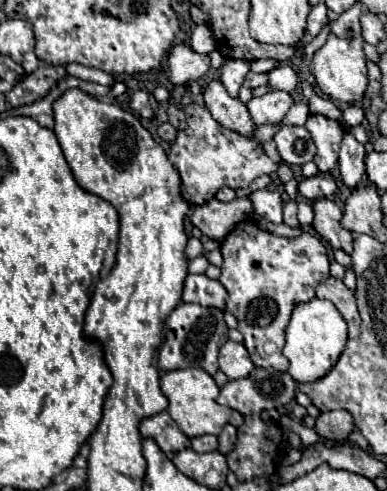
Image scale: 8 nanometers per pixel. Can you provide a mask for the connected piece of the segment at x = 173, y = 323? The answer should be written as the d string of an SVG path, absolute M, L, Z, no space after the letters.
M181 302L167 318L167 334L159 350L159 370L169 372L179 368L203 368L213 376L219 370L217 354L225 342L225 332L229 334L229 328L219 308L205 308L199 304Z

